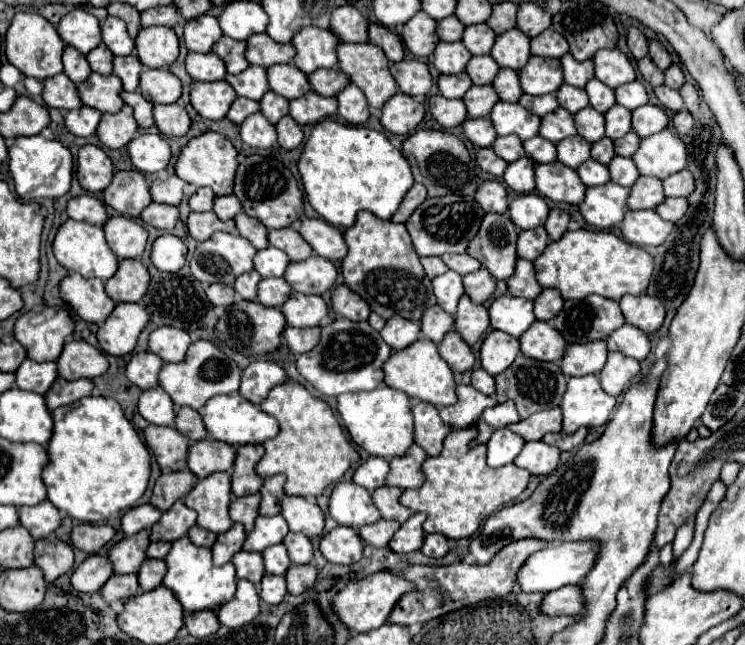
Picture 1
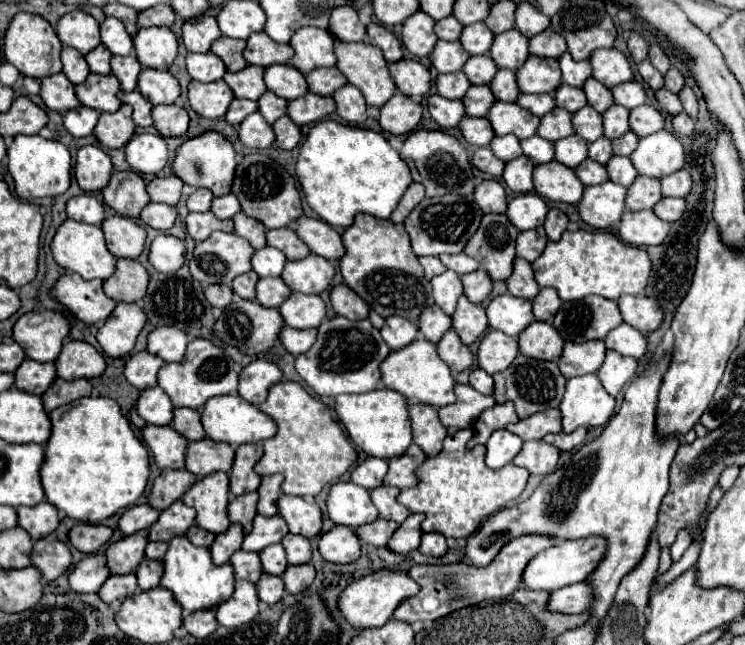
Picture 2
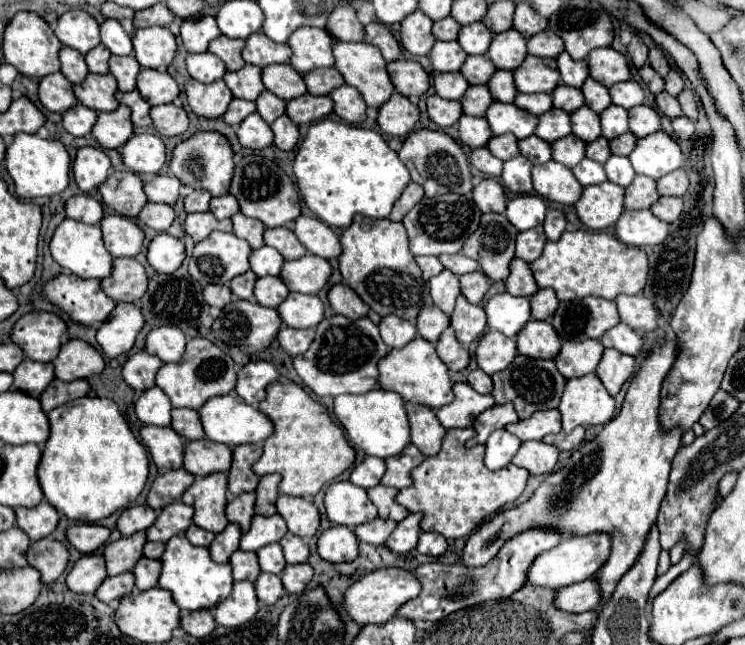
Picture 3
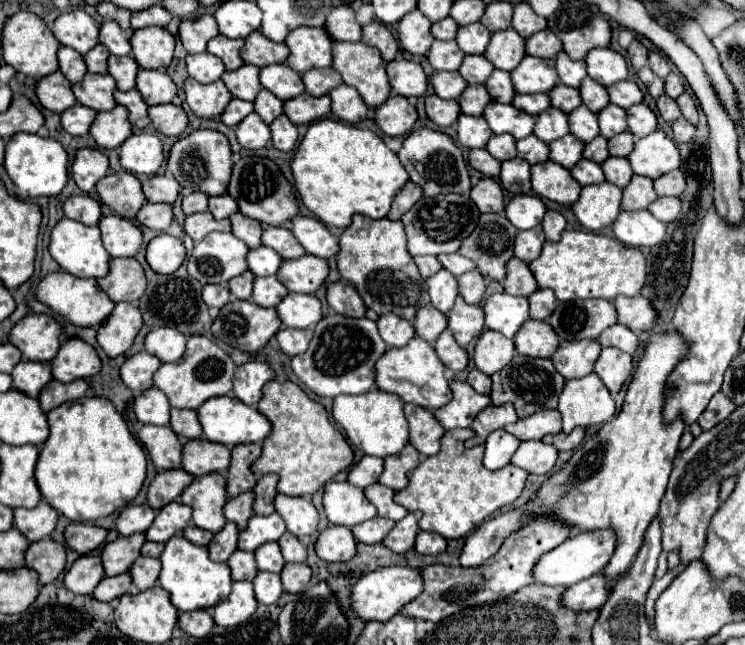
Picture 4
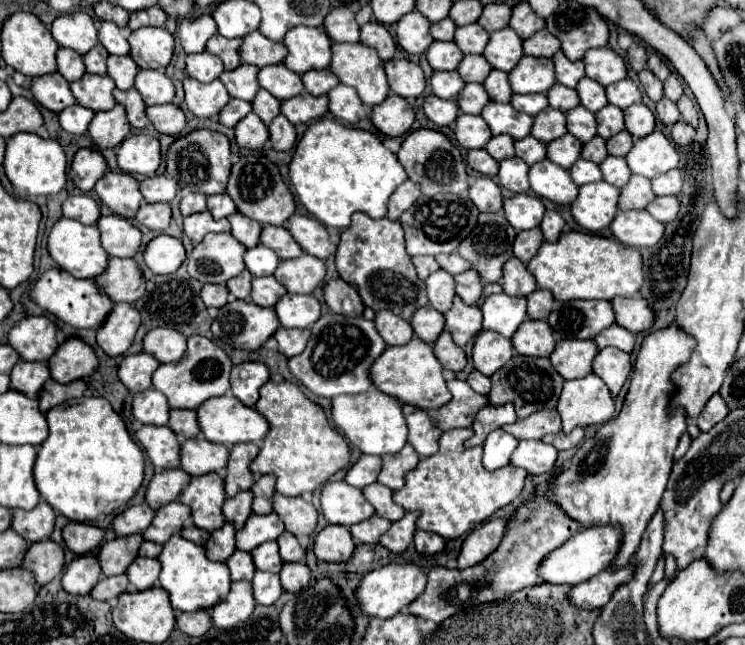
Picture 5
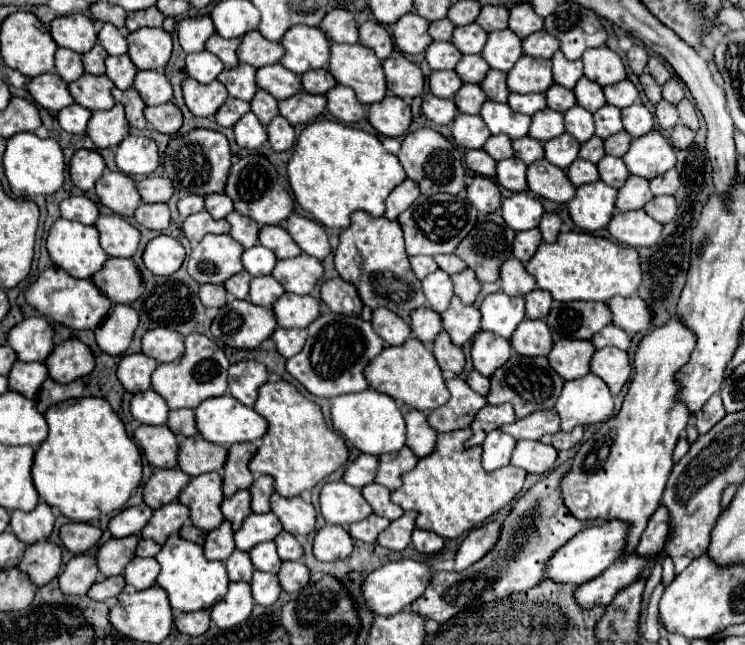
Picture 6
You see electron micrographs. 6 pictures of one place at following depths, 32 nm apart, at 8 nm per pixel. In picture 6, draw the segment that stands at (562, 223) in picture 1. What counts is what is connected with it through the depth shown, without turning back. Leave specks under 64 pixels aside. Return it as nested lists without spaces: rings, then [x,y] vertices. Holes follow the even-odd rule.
[[[544,212],[540,222],[540,232],[544,242],[556,242],[560,234],[560,226],[562,226],[562,218],[556,212]]]

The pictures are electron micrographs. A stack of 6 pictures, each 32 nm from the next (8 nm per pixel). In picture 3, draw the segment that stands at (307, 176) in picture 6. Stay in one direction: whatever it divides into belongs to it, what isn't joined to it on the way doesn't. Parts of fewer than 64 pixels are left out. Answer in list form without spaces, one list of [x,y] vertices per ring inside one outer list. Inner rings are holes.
[[[320,120],[310,126],[298,156],[294,160],[294,174],[300,188],[300,194],[304,196],[306,206],[328,226],[336,228],[348,228],[352,224],[354,214],[364,214],[372,218],[388,218],[394,202],[400,198],[404,188],[410,182],[408,168],[400,162],[398,154],[386,144],[386,140],[366,128],[356,128],[350,124],[342,124],[336,120]]]

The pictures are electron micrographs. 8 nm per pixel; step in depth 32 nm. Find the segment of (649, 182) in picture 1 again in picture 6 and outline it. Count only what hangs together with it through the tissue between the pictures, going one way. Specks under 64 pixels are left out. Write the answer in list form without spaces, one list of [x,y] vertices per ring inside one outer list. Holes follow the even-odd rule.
[[[630,176],[630,180],[624,184],[624,188],[618,190],[618,210],[640,210],[644,208],[654,194],[650,192],[650,182],[642,176]]]

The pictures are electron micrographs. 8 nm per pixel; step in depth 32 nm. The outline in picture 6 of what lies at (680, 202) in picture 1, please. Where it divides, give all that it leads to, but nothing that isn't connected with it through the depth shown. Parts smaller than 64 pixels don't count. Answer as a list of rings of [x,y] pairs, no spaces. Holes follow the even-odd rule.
[[[656,196],[654,200],[650,200],[644,210],[654,218],[658,220],[660,224],[666,224],[670,220],[674,220],[676,216],[676,210],[678,210],[678,204],[676,204],[676,198],[674,196]]]

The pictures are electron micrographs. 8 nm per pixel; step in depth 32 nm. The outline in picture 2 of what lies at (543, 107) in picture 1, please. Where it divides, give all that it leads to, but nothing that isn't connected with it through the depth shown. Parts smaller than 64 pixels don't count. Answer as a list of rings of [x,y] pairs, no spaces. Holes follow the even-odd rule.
[[[522,94],[518,98],[518,104],[536,116],[544,116],[546,112],[556,108],[556,100],[552,94]]]

